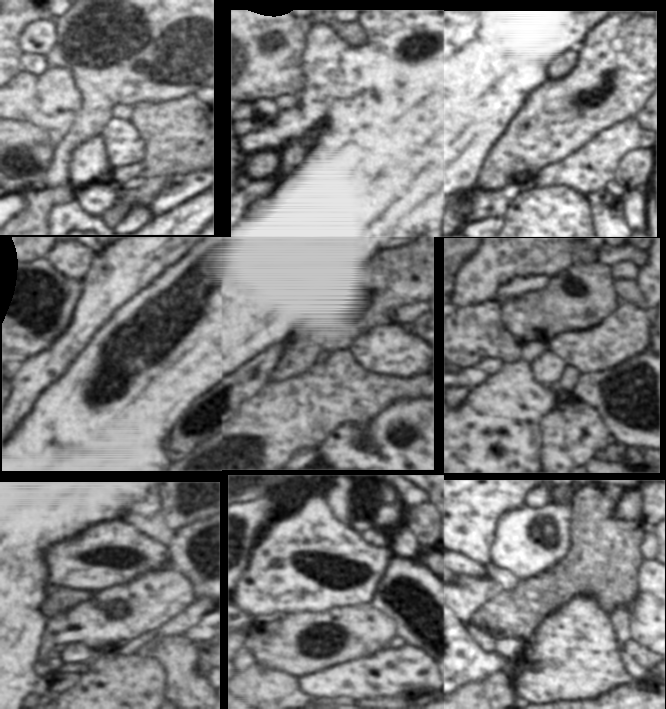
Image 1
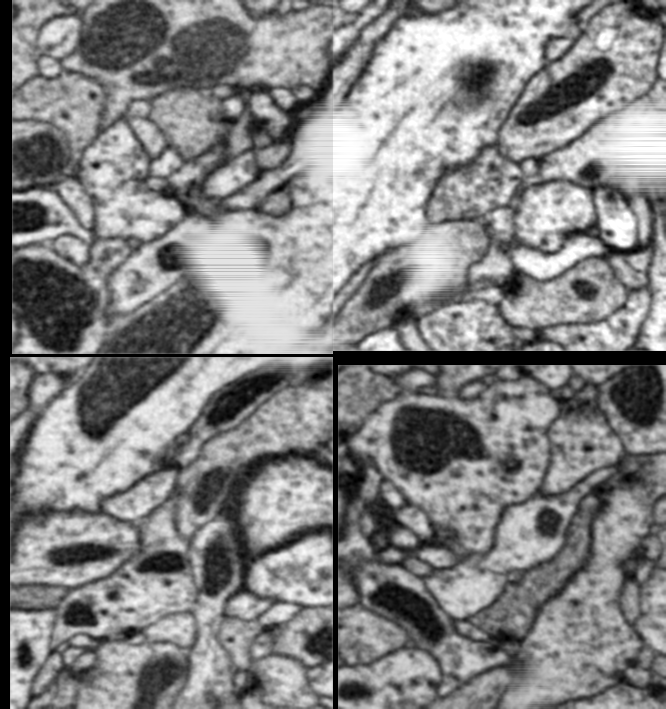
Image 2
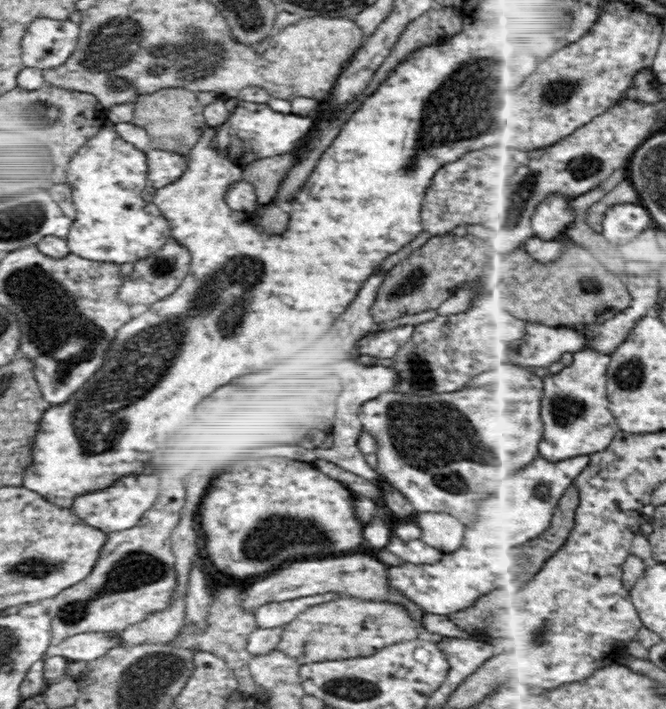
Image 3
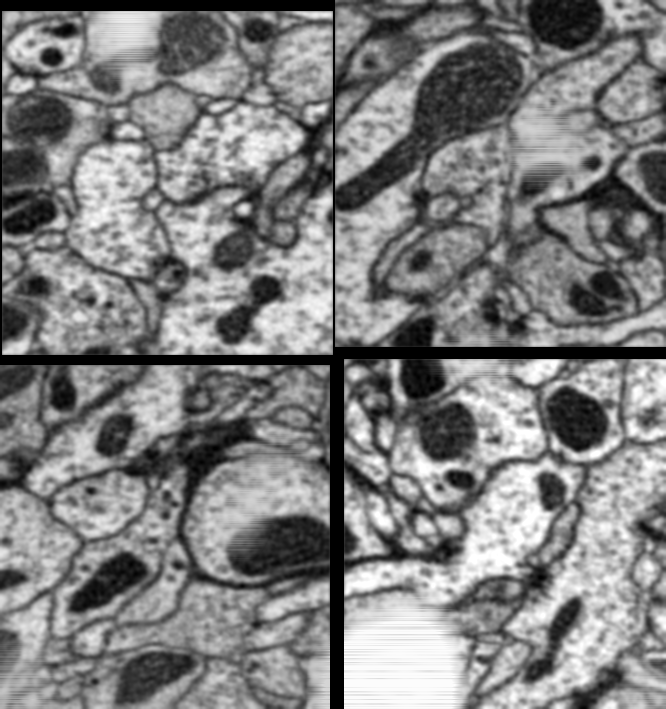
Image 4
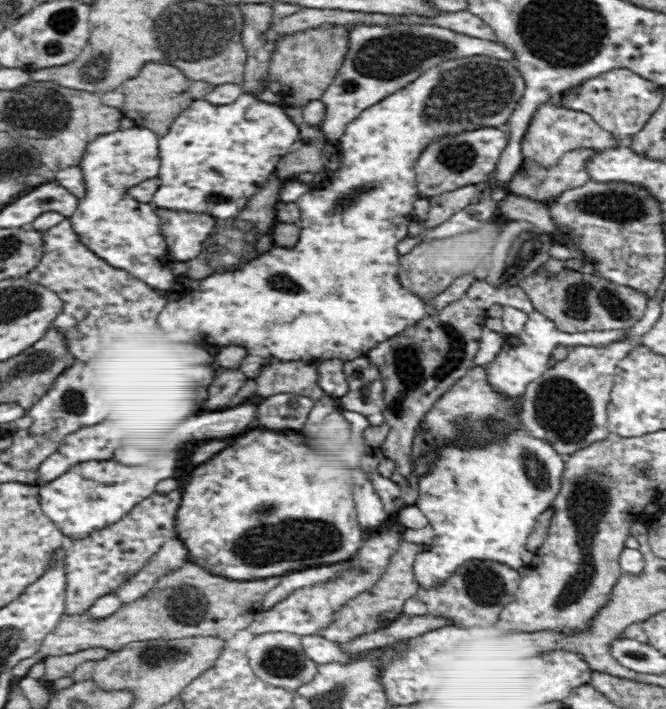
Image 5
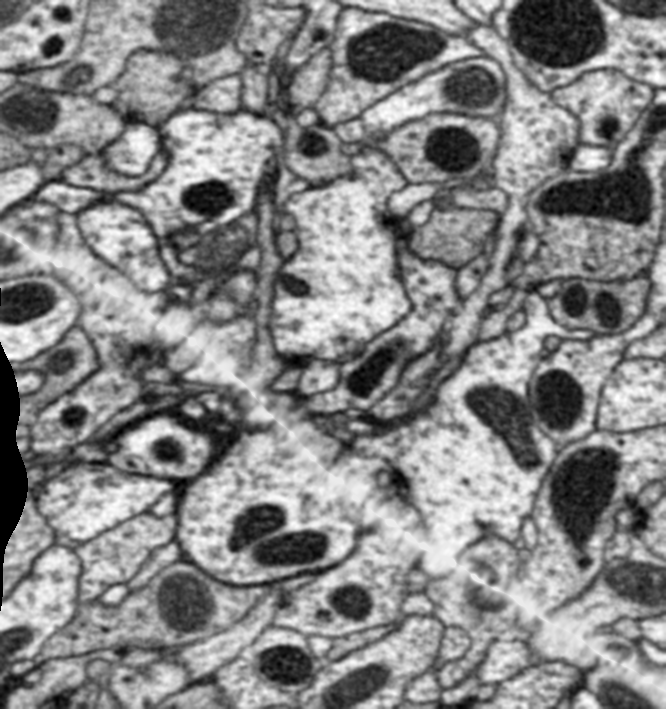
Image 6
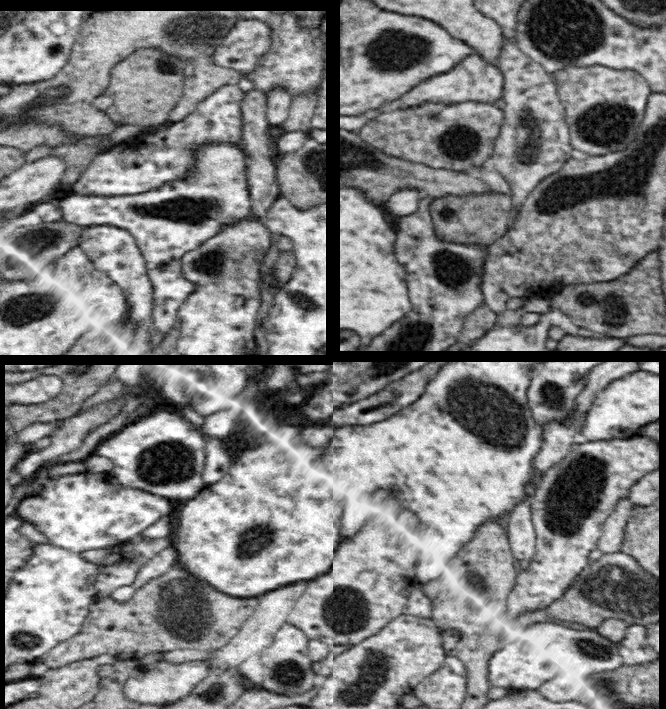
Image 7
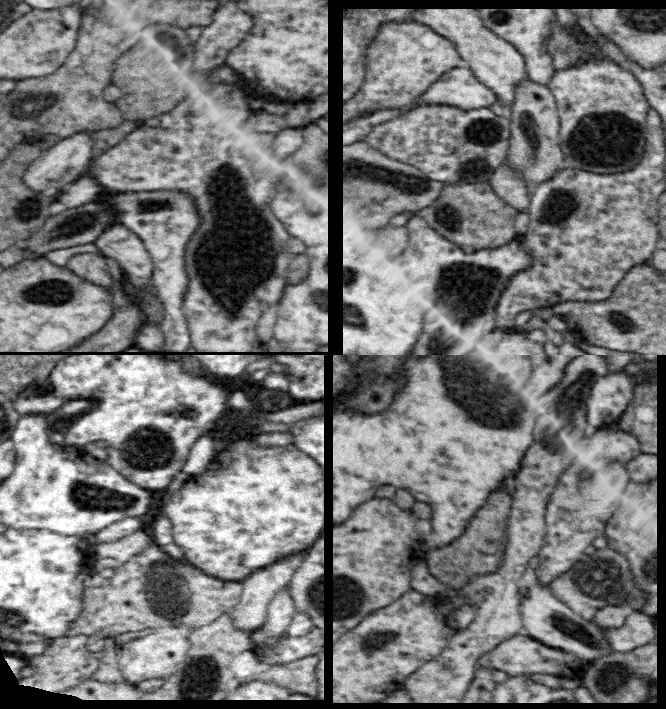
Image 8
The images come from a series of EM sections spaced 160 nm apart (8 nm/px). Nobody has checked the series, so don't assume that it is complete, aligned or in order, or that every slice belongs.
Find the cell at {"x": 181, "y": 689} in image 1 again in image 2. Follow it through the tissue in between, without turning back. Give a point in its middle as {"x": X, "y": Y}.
{"x": 180, "y": 629}

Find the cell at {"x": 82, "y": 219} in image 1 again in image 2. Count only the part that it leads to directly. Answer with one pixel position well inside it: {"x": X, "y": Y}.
{"x": 71, "y": 191}

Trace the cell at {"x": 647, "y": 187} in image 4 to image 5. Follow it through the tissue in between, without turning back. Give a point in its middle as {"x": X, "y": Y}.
{"x": 622, "y": 165}

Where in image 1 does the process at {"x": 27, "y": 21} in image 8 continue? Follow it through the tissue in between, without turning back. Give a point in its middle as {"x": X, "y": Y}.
{"x": 39, "y": 38}

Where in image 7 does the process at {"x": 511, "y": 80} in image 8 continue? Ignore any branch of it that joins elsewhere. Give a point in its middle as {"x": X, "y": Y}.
{"x": 452, "y": 7}

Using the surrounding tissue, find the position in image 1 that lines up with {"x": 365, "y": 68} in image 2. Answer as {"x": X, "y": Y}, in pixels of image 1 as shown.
{"x": 374, "y": 82}

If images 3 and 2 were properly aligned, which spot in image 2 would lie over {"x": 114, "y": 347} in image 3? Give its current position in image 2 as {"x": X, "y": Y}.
{"x": 126, "y": 338}

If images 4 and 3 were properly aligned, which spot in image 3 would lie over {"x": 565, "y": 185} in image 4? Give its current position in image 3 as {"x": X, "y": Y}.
{"x": 563, "y": 185}

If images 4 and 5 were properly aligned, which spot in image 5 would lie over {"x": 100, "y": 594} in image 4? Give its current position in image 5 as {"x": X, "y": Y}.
{"x": 104, "y": 584}

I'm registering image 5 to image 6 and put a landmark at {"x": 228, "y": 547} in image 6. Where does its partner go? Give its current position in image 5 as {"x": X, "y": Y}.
{"x": 223, "y": 544}

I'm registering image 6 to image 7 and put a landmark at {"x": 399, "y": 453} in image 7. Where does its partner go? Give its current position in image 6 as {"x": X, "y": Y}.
{"x": 405, "y": 446}

